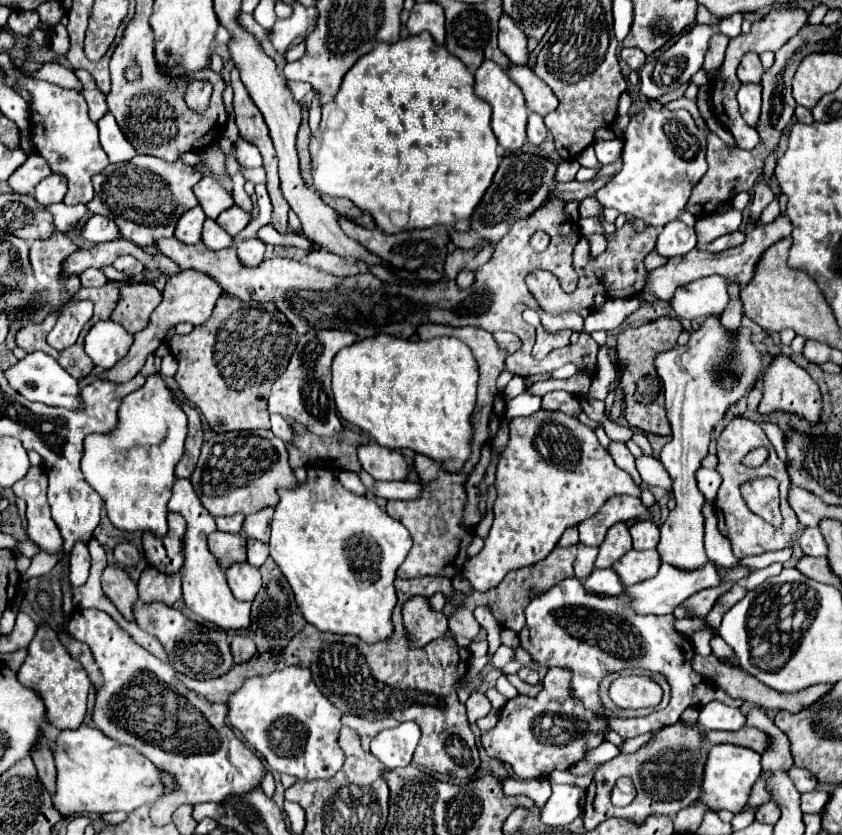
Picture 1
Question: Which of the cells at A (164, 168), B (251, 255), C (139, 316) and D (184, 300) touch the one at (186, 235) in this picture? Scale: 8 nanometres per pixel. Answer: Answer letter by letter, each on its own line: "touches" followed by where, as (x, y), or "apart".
A: touches (180, 217)
B: apart
C: apart
D: apart

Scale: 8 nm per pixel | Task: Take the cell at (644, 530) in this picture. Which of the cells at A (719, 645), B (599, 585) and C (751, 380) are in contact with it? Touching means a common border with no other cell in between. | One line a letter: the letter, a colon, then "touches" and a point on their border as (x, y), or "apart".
A: apart
B: apart
C: touches (659, 537)

